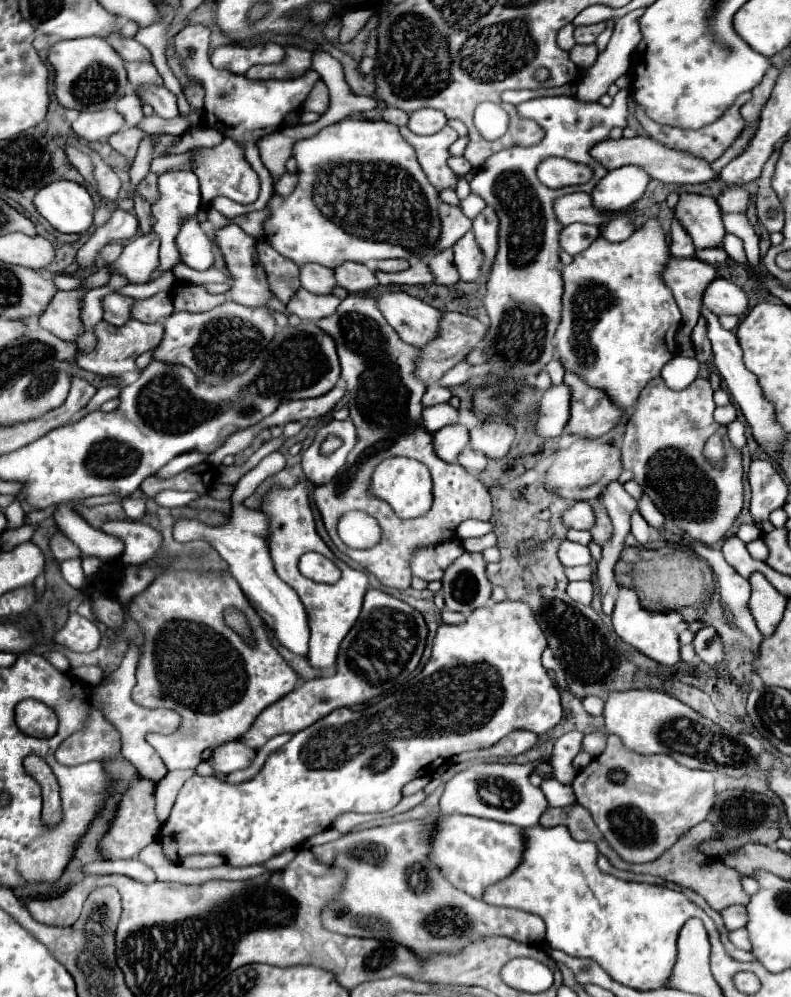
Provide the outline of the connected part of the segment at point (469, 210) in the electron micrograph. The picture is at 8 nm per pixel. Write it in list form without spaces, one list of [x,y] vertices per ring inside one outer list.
[[[470,193],[470,195],[460,203],[460,207],[462,207],[462,213],[464,213],[468,219],[474,219],[474,217],[486,207],[486,203],[484,203],[484,199],[482,199],[480,195]]]

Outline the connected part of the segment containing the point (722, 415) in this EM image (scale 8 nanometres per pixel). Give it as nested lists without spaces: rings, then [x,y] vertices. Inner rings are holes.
[[[724,405],[724,407],[716,407],[714,411],[714,419],[720,423],[720,425],[728,425],[736,419],[736,409],[732,405]]]

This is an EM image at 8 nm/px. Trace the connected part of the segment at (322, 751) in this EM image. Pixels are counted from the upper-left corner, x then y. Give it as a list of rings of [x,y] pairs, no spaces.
[[[502,601],[502,603],[496,603],[488,609],[478,609],[474,611],[466,623],[462,625],[440,625],[438,627],[438,633],[434,637],[434,647],[432,647],[432,657],[428,659],[426,667],[414,677],[410,679],[408,683],[408,689],[402,687],[402,689],[396,689],[394,693],[388,693],[384,699],[380,699],[378,703],[372,703],[372,705],[366,705],[358,711],[354,709],[348,709],[348,707],[342,707],[342,709],[336,709],[332,711],[330,715],[326,715],[326,719],[320,719],[316,721],[314,725],[302,729],[300,733],[296,733],[280,751],[272,753],[262,771],[246,781],[246,783],[238,783],[238,785],[228,785],[228,783],[222,783],[222,779],[216,779],[216,777],[200,777],[200,775],[194,775],[190,777],[184,787],[180,789],[178,793],[178,799],[172,807],[172,813],[168,817],[168,821],[164,823],[164,827],[160,829],[160,843],[164,847],[164,853],[170,857],[170,861],[178,863],[182,857],[190,855],[190,853],[218,853],[222,857],[226,857],[226,863],[234,865],[234,867],[244,867],[244,865],[258,865],[258,863],[264,863],[266,859],[270,859],[272,855],[278,855],[280,851],[284,849],[290,849],[290,847],[300,847],[300,843],[304,839],[308,839],[310,835],[314,833],[320,833],[324,829],[328,829],[332,825],[332,821],[340,815],[340,813],[348,813],[348,811],[354,811],[354,813],[382,813],[382,811],[390,811],[400,799],[402,799],[402,787],[416,779],[416,777],[422,777],[422,775],[428,775],[434,773],[446,759],[450,759],[452,755],[458,755],[462,751],[472,751],[472,749],[482,749],[482,747],[490,747],[494,743],[498,743],[504,735],[508,735],[510,731],[514,729],[528,729],[528,731],[534,731],[536,735],[544,735],[548,733],[552,727],[556,727],[562,719],[562,705],[560,705],[560,691],[556,689],[554,681],[550,679],[548,671],[542,667],[540,663],[540,657],[542,657],[542,651],[546,649],[546,637],[542,635],[542,629],[538,627],[538,621],[534,619],[534,613],[530,611],[530,607],[526,607],[526,603],[522,601]]]

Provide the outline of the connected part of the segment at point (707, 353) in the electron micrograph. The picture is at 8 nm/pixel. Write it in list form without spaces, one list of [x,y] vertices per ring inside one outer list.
[[[700,315],[694,331],[692,331],[692,343],[694,343],[694,349],[696,349],[696,359],[699,362],[706,362],[712,355],[712,345],[708,341],[708,323],[706,319]]]

